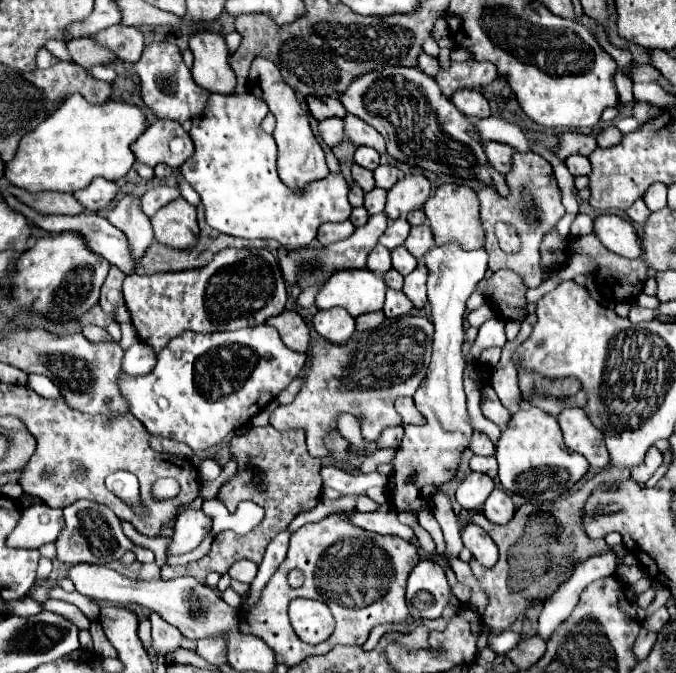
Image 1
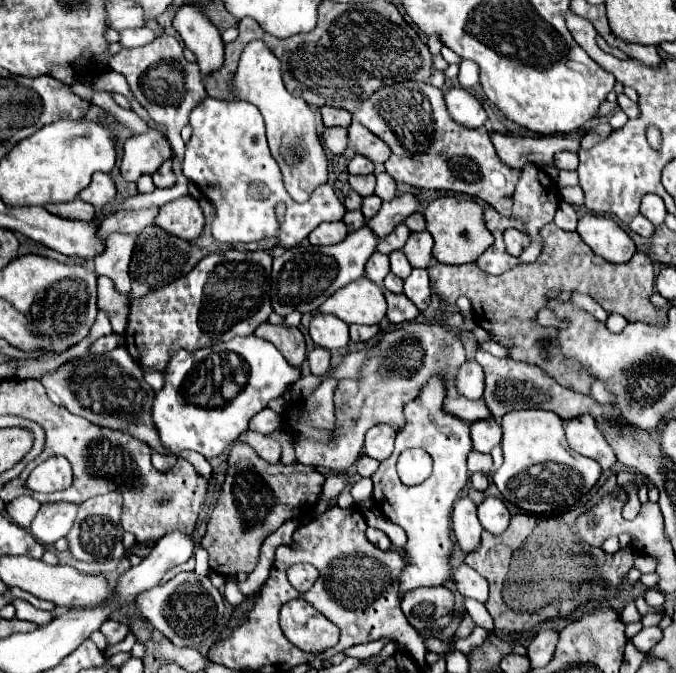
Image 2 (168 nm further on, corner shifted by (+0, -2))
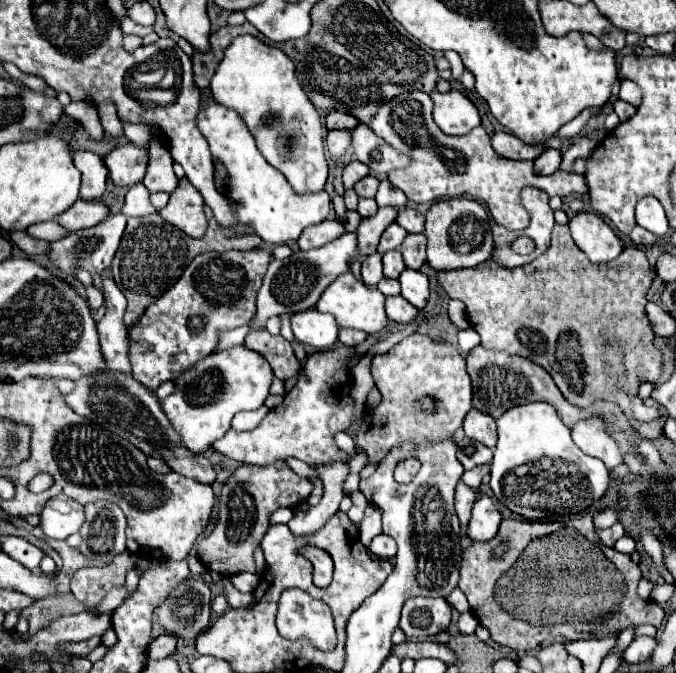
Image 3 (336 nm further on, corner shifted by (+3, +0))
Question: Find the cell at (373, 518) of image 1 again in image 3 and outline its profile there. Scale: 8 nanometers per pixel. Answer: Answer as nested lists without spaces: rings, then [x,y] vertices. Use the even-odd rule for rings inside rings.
[[[378,534],[370,542],[370,552],[378,558],[392,558],[396,554],[396,542],[386,534]]]

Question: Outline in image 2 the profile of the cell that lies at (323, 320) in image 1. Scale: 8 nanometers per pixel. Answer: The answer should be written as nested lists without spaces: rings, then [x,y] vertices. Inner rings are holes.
[[[315,314],[309,322],[311,340],[327,350],[339,350],[349,342],[349,326],[331,314]]]

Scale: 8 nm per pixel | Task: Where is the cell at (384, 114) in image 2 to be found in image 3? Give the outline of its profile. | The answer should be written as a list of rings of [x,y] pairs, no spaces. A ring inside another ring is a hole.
[[[414,90],[414,92],[402,92],[400,96],[384,102],[378,112],[372,116],[370,124],[368,124],[376,136],[380,136],[382,140],[386,140],[394,150],[404,152],[410,156],[410,166],[402,168],[402,170],[394,170],[388,174],[388,180],[400,188],[408,200],[412,202],[434,202],[440,198],[458,198],[458,196],[468,196],[472,200],[484,202],[490,210],[490,214],[494,216],[494,220],[502,226],[506,226],[508,230],[524,230],[524,226],[528,226],[528,212],[520,206],[520,190],[524,186],[542,186],[542,190],[548,196],[574,196],[574,194],[582,194],[588,188],[584,186],[584,176],[572,174],[572,172],[562,172],[556,170],[550,176],[542,176],[534,172],[534,162],[532,160],[506,160],[502,156],[498,156],[494,152],[494,148],[490,146],[490,136],[486,134],[486,130],[482,126],[474,128],[470,134],[466,136],[448,136],[444,134],[436,122],[432,120],[432,100],[426,92],[422,90]]]

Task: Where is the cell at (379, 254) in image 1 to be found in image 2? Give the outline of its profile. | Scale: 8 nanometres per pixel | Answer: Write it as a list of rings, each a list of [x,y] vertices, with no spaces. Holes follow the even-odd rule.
[[[375,252],[365,266],[365,276],[375,284],[383,284],[387,274],[389,274],[389,256]]]

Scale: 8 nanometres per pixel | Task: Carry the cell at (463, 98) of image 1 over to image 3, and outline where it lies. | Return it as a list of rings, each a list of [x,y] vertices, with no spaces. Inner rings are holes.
[[[432,92],[430,96],[434,102],[434,122],[444,134],[462,136],[480,126],[480,114],[476,106],[462,92]]]

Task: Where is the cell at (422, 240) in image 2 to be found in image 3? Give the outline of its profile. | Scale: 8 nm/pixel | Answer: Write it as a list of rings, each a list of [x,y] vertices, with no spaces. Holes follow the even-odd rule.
[[[408,234],[400,246],[400,252],[404,256],[406,268],[420,270],[420,266],[426,262],[426,236],[424,234]]]

